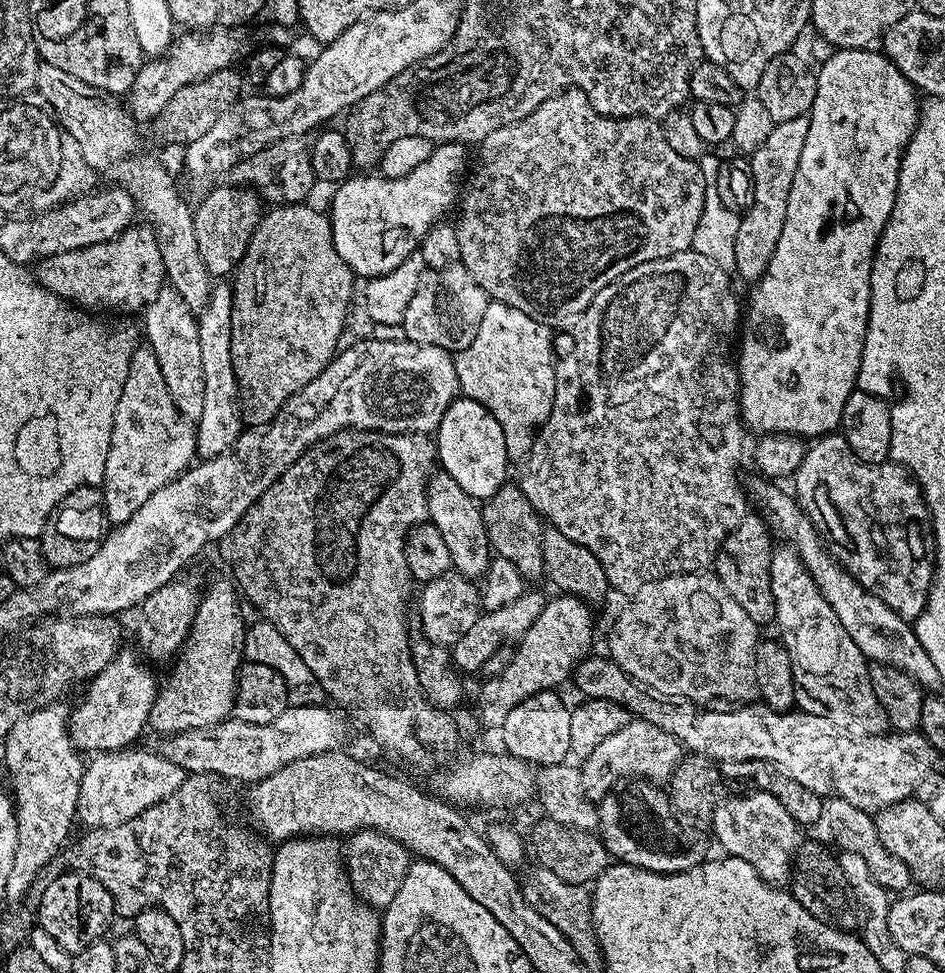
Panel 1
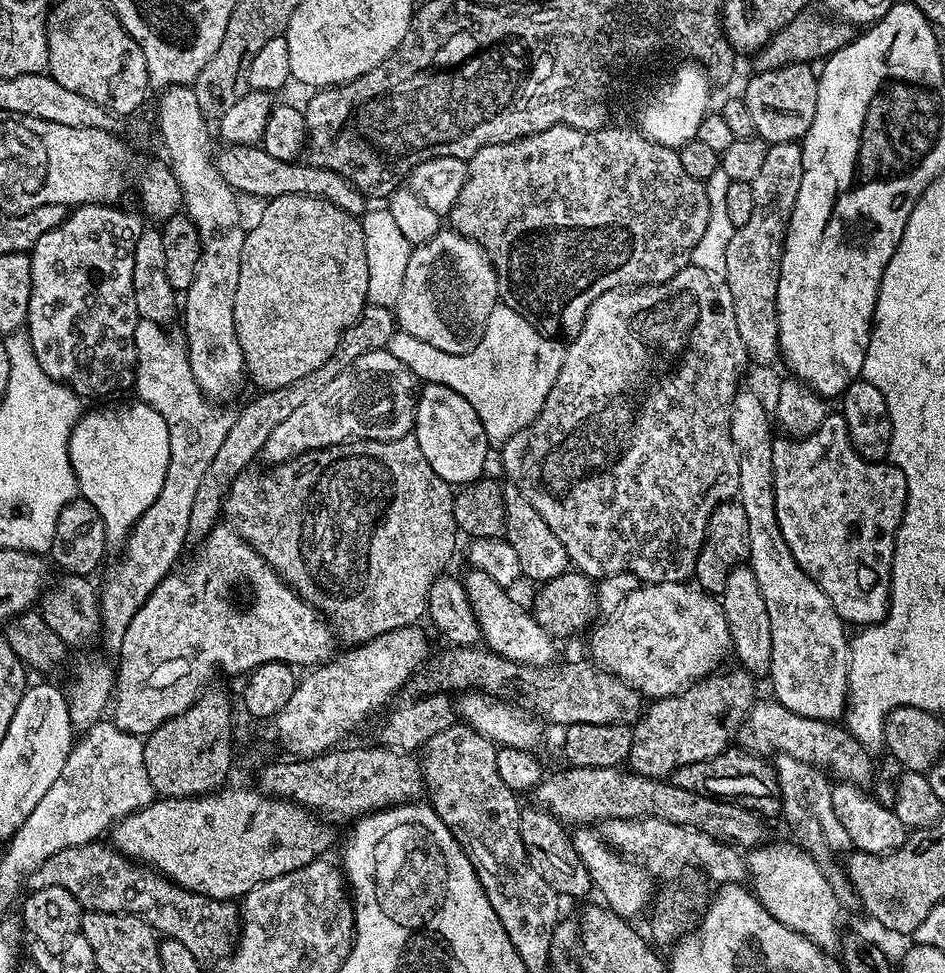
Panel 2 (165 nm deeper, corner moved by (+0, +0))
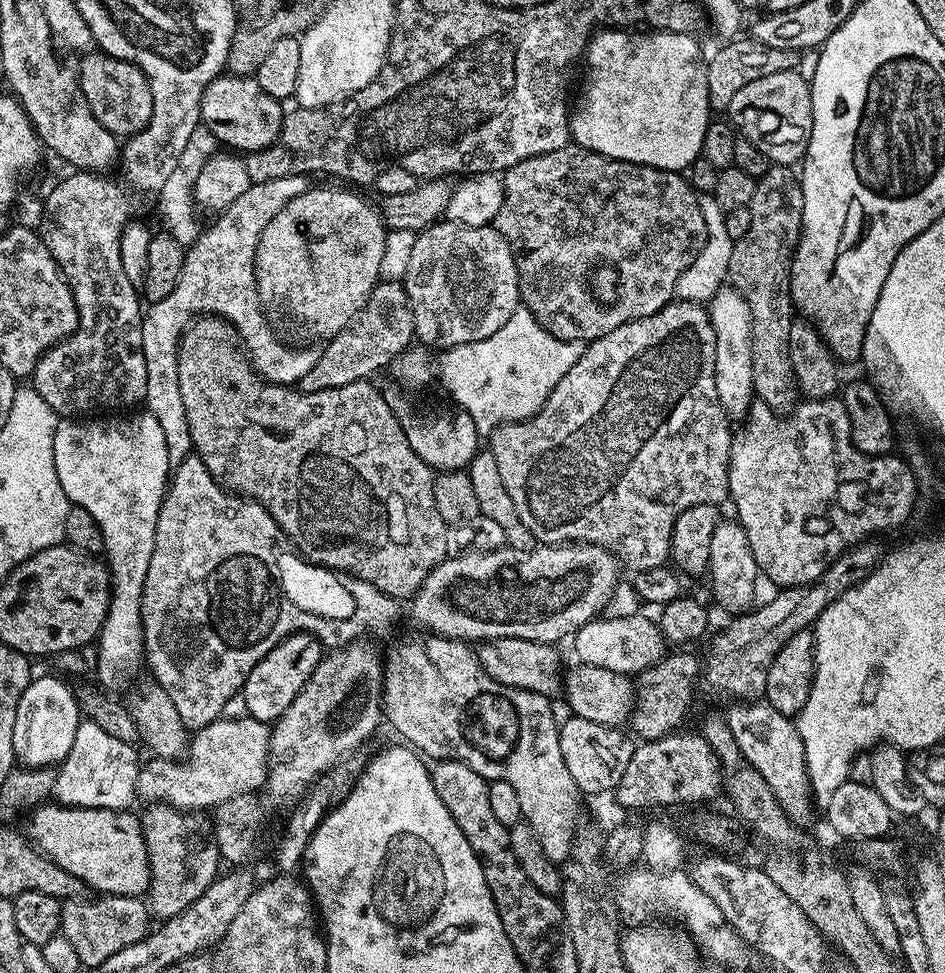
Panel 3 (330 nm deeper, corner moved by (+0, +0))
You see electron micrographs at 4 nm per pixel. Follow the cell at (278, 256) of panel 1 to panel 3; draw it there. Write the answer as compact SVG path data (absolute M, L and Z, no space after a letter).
M312 186L309 187L308 191L298 194L298 198L286 202L286 206L282 206L282 210L278 210L278 214L274 214L274 218L270 218L266 222L266 230L262 230L260 239L256 241L256 289L260 291L260 299L269 309L281 308L296 323L296 328L302 335L313 336L314 339L320 340L316 342L329 341L344 327L356 320L362 306L366 305L367 299L370 298L371 291L381 279L382 253L386 250L386 238L389 234L384 217L375 203L371 204L370 201L363 200L356 193L359 191L349 190L344 186L336 187L340 188L316 188L316 186Z

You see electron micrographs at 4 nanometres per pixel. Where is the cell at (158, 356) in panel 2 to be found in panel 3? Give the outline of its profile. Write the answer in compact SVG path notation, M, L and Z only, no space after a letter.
M287 176L273 178L271 182L252 183L246 194L230 202L222 218L217 219L220 221L213 228L204 228L199 233L199 241L187 249L178 286L174 286L162 302L151 305L143 313L142 354L146 358L144 400L147 411L158 418L162 426L169 465L181 464L194 452L186 422L186 406L182 406L182 393L178 390L178 354L184 332L199 314L224 317L235 328L243 347L250 353L253 368L270 384L295 385L318 361L319 347L291 348L276 337L268 322L260 291L256 289L256 241L260 239L262 230L266 230L266 222L274 218L286 202L298 198L298 194L308 191L309 187L308 176Z

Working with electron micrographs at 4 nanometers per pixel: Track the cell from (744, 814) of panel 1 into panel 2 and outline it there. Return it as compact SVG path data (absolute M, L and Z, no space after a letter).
M765 842L746 856L750 886L761 906L778 922L810 938L820 948L832 950L842 939L840 912L842 906L828 881L828 873L799 844L771 844Z

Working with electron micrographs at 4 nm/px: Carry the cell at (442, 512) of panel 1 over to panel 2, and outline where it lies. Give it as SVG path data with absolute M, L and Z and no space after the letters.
M475 570L469 573L469 576L463 577L464 589L470 598L474 618L478 618L480 634L487 651L497 652L502 658L516 664L529 664L532 668L549 667L556 656L557 641L553 636L538 626L535 615L529 609L527 612L518 601L511 600L506 589L498 586L494 578L486 578L486 574Z

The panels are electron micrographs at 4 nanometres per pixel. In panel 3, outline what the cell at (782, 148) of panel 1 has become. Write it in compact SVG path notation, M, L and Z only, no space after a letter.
M788 166L769 167L768 173L756 181L753 200L750 205L750 230L741 240L732 246L732 257L728 267L728 280L731 287L737 288L746 298L746 306L750 306L752 319L752 361L754 362L754 390L756 396L766 406L777 410L788 410L797 403L798 389L794 370L790 366L790 326L794 319L794 305L792 303L792 258L796 254L796 243L800 241L800 227L802 226L802 210L804 199L800 189L797 173Z

